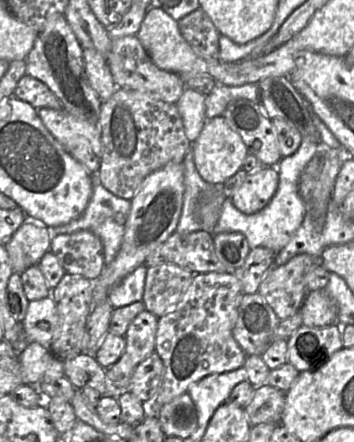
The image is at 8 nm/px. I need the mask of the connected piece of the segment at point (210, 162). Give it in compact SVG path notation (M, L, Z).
M220 115L208 119L198 138L192 143L191 151L197 171L210 185L221 185L238 170L249 153L240 135L234 131L226 119Z

